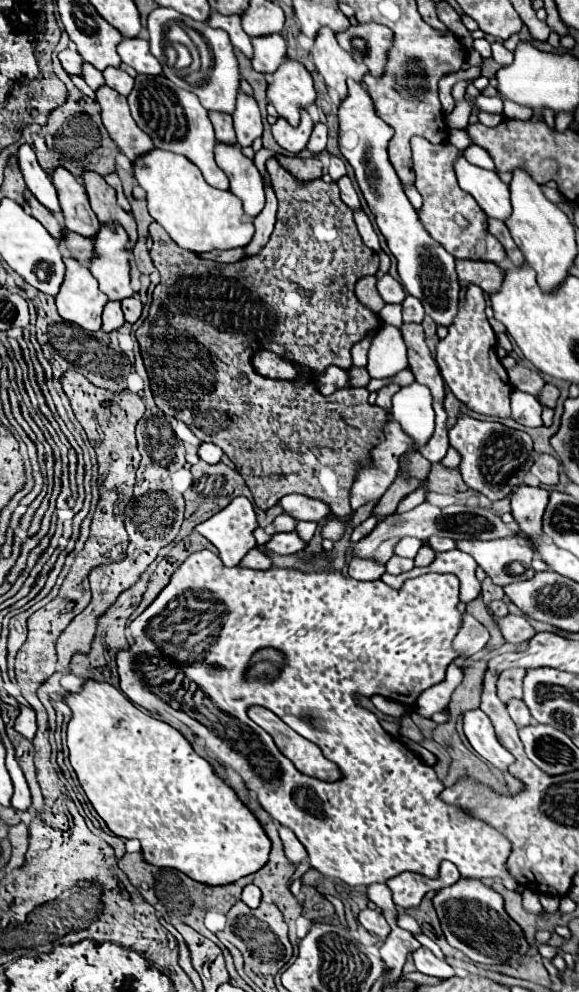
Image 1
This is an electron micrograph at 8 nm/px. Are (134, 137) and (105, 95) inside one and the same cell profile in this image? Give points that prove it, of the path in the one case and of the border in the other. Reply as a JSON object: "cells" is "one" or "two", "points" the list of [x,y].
{"cells":"one","points":[[115,117]]}

